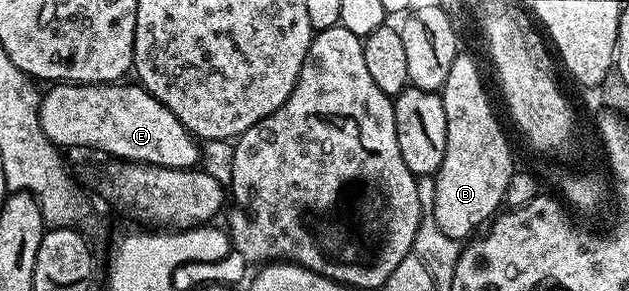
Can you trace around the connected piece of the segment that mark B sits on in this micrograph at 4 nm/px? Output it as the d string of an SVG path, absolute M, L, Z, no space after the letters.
M461 51L453 59L453 67L449 67L449 79L445 79L441 96L445 103L447 142L445 159L441 159L439 172L434 174L435 217L445 235L462 242L472 236L470 233L478 225L486 226L500 212L506 187L517 170L517 164L511 154L511 145L491 110L479 65L467 51Z

